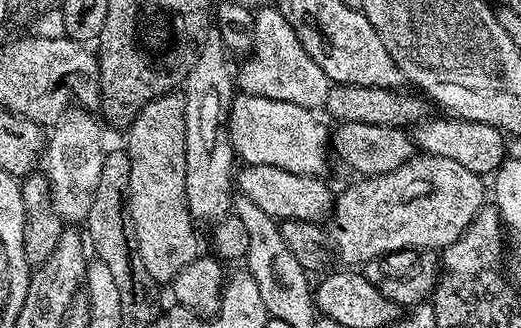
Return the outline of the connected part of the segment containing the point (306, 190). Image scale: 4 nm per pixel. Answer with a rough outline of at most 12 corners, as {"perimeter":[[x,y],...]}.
{"perimeter":[[244,165],[238,193],[270,218],[330,219],[322,177]]}

